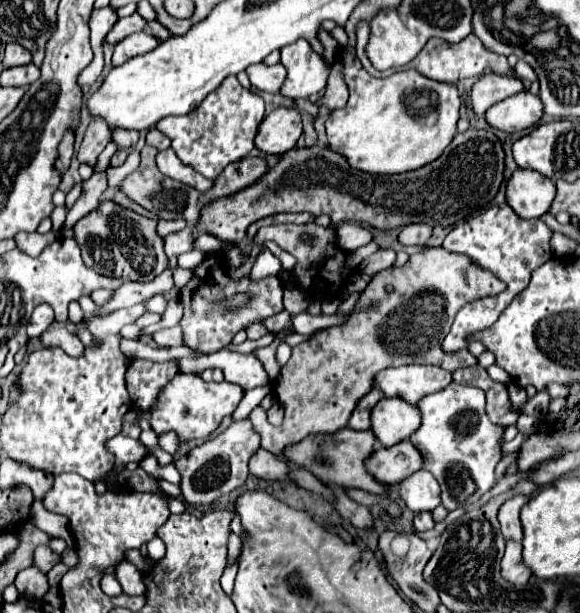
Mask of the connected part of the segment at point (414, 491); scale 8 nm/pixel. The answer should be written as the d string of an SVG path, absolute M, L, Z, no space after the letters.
M417 470L399 484L399 496L411 512L435 510L441 504L441 488L427 470Z

